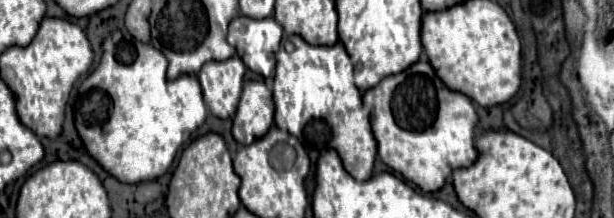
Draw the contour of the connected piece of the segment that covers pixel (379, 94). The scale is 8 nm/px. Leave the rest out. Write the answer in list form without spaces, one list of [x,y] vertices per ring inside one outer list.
[[[418,61],[410,69],[382,79],[378,87],[364,91],[364,109],[370,113],[380,159],[424,193],[440,191],[454,169],[470,167],[478,159],[474,139],[480,119],[472,101],[450,91],[428,61]]]

